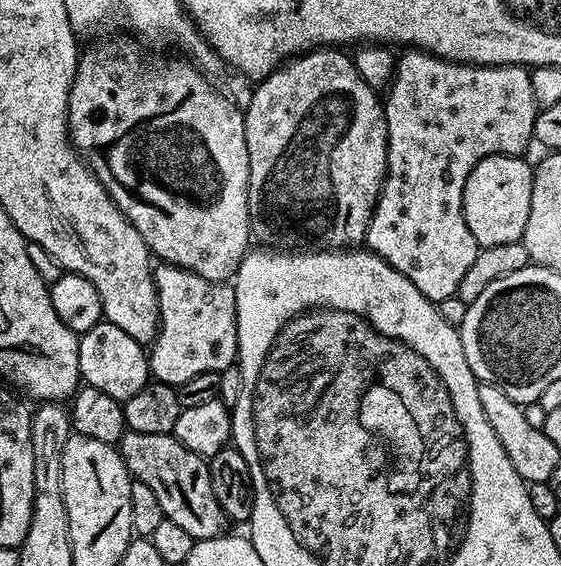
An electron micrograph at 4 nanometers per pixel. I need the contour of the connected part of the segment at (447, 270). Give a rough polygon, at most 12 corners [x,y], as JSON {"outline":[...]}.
{"outline":[[404,50],[366,248],[426,298],[481,250],[470,170],[523,157],[518,64]]}

